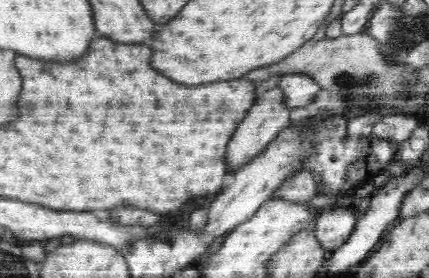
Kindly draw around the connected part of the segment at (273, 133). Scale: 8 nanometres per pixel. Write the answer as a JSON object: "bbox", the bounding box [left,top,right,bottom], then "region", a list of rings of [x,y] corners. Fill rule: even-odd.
{"bbox":[227,85,291,172],"region":[[[277,85],[257,96],[253,108],[249,110],[245,120],[239,124],[237,132],[233,134],[233,138],[227,146],[227,162],[231,166],[231,172],[237,170],[239,166],[251,162],[253,157],[257,157],[269,146],[271,141],[275,140],[278,132],[291,123],[289,119],[291,111],[285,105],[283,91]]]}

